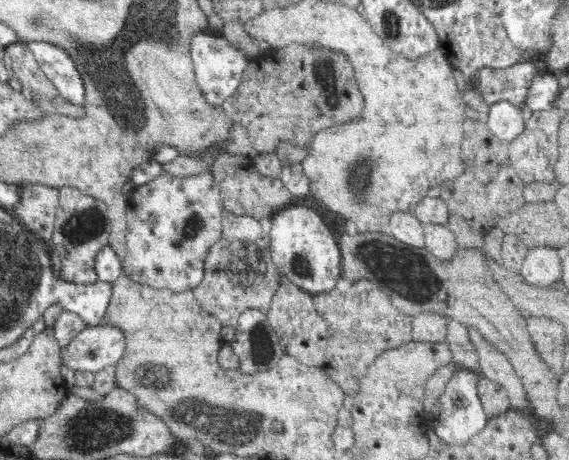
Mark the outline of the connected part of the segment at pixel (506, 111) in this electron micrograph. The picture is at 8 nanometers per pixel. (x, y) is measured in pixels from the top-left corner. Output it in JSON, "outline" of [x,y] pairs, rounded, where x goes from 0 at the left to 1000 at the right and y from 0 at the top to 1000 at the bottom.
{"outline":[[[879,220],[859,228],[859,241],[849,263],[863,296],[893,313],[921,283],[924,254],[926,246],[898,222]]]}

